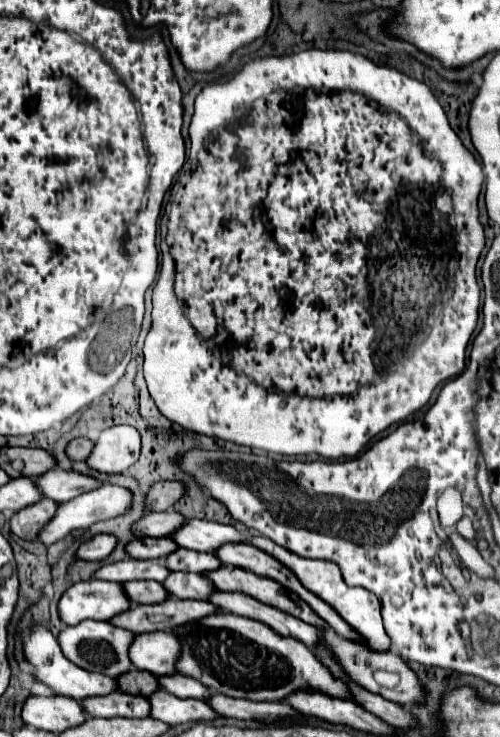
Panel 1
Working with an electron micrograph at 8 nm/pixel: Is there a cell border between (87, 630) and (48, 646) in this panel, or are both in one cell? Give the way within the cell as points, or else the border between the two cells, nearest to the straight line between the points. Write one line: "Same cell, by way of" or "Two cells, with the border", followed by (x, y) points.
Two cells, with the border (57, 636), (58, 645), (60, 645), (62, 653), (74, 665), (89, 672), (101, 673), (102, 675), (117, 679)

